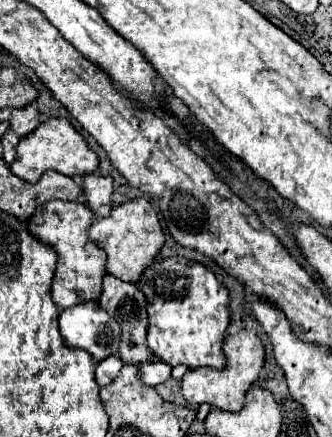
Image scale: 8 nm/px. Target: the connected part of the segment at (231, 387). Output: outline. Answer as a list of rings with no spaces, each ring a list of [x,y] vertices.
[[[241,330],[239,334],[229,334],[223,340],[223,352],[227,358],[227,364],[221,372],[215,372],[213,368],[195,368],[187,370],[181,378],[181,392],[189,404],[211,404],[219,410],[239,410],[245,404],[245,392],[249,386],[259,378],[259,372],[263,368],[265,350],[259,340],[259,336],[253,330]]]

